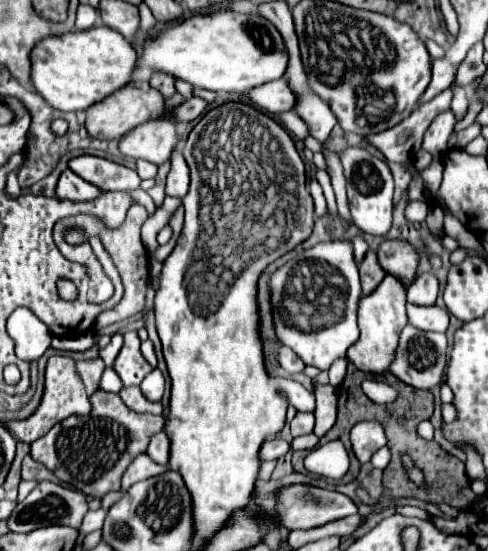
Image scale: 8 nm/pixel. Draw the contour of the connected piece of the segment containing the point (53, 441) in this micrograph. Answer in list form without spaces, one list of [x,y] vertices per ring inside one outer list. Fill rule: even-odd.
[[[97,389],[91,395],[93,411],[89,415],[71,415],[57,423],[45,437],[31,443],[31,457],[43,463],[57,475],[59,481],[69,483],[89,497],[103,497],[109,491],[121,489],[121,477],[135,457],[147,453],[149,439],[163,431],[165,419],[161,415],[141,415],[121,401],[119,395]]]

